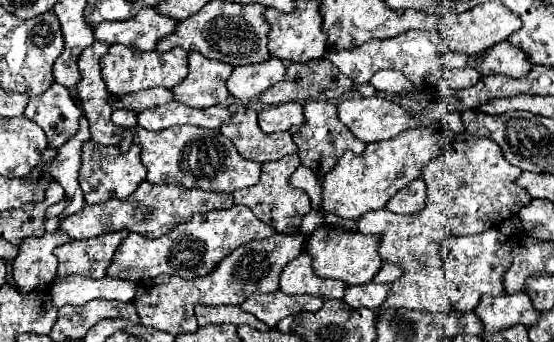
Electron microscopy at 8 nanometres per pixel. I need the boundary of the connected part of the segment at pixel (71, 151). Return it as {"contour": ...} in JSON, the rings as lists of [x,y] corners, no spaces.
{"contour":[[[81,119],[79,123],[79,133],[69,139],[59,151],[57,151],[57,159],[53,159],[53,163],[49,165],[49,173],[53,179],[57,179],[61,183],[61,187],[65,189],[67,197],[71,199],[69,207],[59,215],[59,217],[53,217],[53,219],[47,219],[45,221],[45,229],[47,233],[53,233],[59,229],[59,221],[67,215],[73,215],[77,213],[83,205],[85,205],[85,199],[83,199],[83,191],[79,187],[79,181],[77,181],[77,171],[81,167],[81,145],[89,141],[89,125],[85,119]]]}

